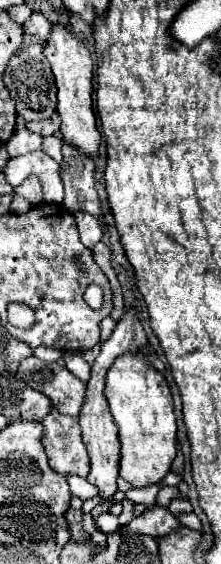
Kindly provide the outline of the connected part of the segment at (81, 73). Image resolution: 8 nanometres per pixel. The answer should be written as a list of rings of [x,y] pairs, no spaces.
[[[53,25],[53,31],[47,39],[45,45],[45,57],[51,63],[55,81],[57,81],[57,113],[61,117],[61,133],[63,141],[69,143],[71,147],[77,147],[85,157],[91,161],[97,159],[97,151],[101,147],[101,133],[97,131],[95,115],[93,115],[93,103],[91,103],[91,93],[93,93],[93,61],[89,51],[85,49],[83,41],[79,41],[69,29],[63,25]]]

